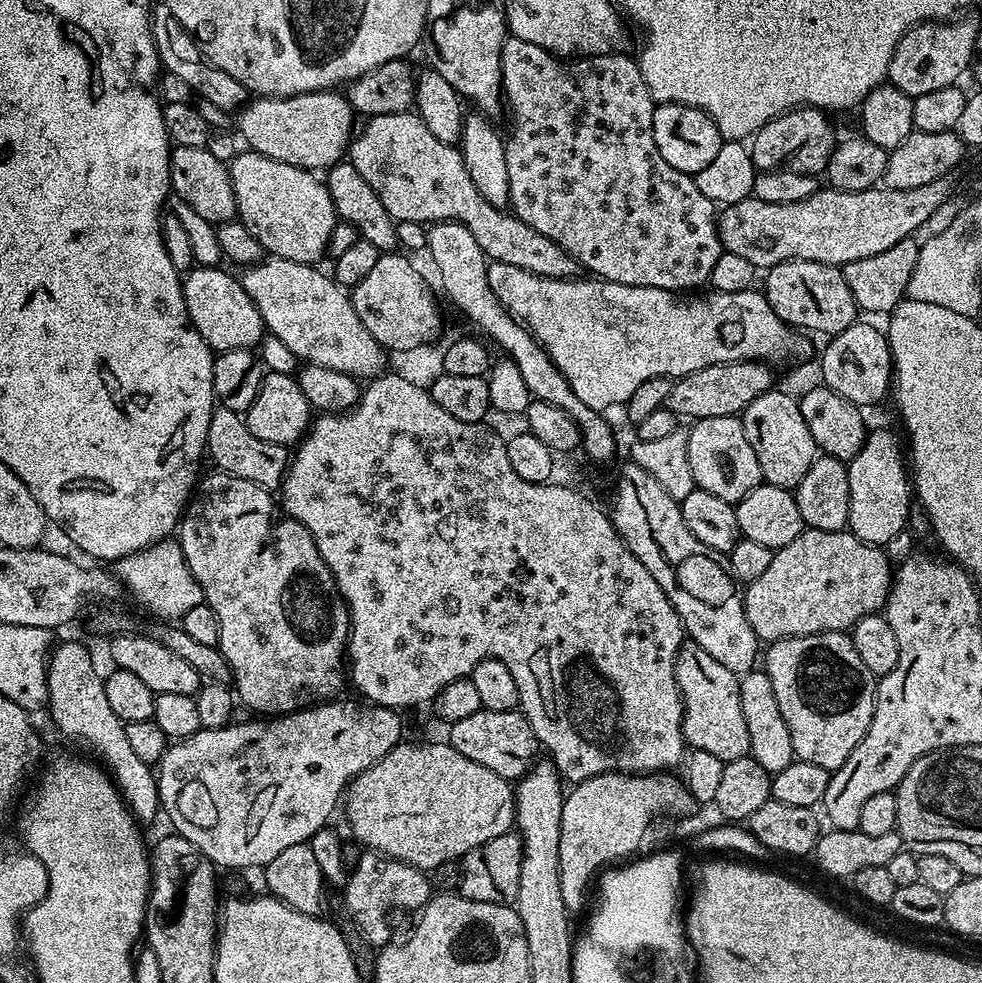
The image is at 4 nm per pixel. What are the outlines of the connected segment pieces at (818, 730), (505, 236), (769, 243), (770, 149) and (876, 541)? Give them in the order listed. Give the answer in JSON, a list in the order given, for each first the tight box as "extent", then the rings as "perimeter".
[{"extent":[762,632,877,774],"perimeter":[[[819,632],[813,636],[784,636],[773,640],[763,653],[762,671],[770,678],[770,686],[774,686],[774,698],[778,698],[778,710],[782,710],[782,718],[786,718],[795,759],[814,762],[814,766],[822,766],[829,774],[835,772],[850,758],[854,746],[862,742],[866,730],[870,730],[876,705],[877,677],[866,670],[858,650],[854,650],[851,635]]]},{"extent":[347,111,578,280],"perimeter":[[[415,111],[399,112],[398,114],[382,114],[381,116],[369,116],[363,121],[364,129],[353,135],[351,144],[348,145],[347,159],[370,182],[370,190],[378,194],[382,206],[397,222],[418,222],[425,226],[439,224],[441,222],[455,222],[465,224],[474,234],[478,246],[482,246],[485,256],[492,262],[506,262],[506,266],[518,266],[518,270],[526,270],[530,274],[538,274],[546,278],[558,278],[559,280],[571,280],[577,275],[578,265],[576,259],[558,242],[550,242],[546,234],[538,234],[534,226],[526,226],[511,211],[490,206],[482,194],[474,187],[474,181],[466,171],[466,162],[462,162],[462,154],[455,144],[447,144],[434,138],[430,134],[430,126],[422,122],[422,118]]]},{"extent":[719,170,960,270],"perimeter":[[[953,170],[934,178],[934,182],[926,182],[926,186],[910,190],[877,186],[857,192],[847,192],[824,186],[814,194],[810,194],[810,198],[802,198],[802,202],[771,204],[749,198],[737,204],[727,205],[719,213],[720,242],[723,251],[739,254],[757,270],[767,270],[787,260],[809,260],[837,266],[858,262],[858,258],[870,258],[870,254],[882,254],[882,250],[890,250],[894,242],[915,237],[916,231],[951,198],[960,184],[960,174],[959,171]]]},{"extent":[750,106,838,176],"perimeter":[[[801,106],[789,108],[782,115],[768,120],[766,126],[756,131],[750,140],[752,161],[757,169],[788,168],[807,176],[823,173],[827,169],[832,149],[838,143],[838,136],[832,133],[831,122],[824,116],[827,115],[821,109]]]},{"extent":[847,428,914,546],"perimeter":[[[880,428],[864,437],[862,450],[847,461],[850,482],[850,510],[847,531],[867,544],[888,546],[888,543],[910,524],[910,507],[914,490],[906,471],[906,456],[900,453],[900,440],[892,432]]]}]

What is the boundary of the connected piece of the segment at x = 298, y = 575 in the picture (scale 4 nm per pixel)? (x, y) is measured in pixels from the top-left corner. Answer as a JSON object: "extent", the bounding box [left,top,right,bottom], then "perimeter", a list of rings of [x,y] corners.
{"extent":[178,470,350,718],"perimeter":[[[219,470],[213,471],[213,473],[213,476],[208,476],[205,480],[203,477],[191,495],[178,525],[178,543],[186,558],[186,566],[190,570],[190,574],[194,574],[198,586],[204,592],[203,603],[209,604],[214,610],[214,614],[218,614],[218,626],[220,627],[218,649],[232,671],[231,683],[234,685],[234,692],[239,703],[245,704],[254,714],[263,714],[265,717],[271,718],[283,716],[285,712],[299,712],[301,708],[310,708],[337,699],[341,695],[340,691],[343,690],[344,684],[346,688],[346,649],[350,621],[348,606],[344,603],[344,597],[340,595],[330,566],[326,566],[310,530],[306,530],[306,526],[302,526],[291,518],[276,520],[278,504],[269,489],[258,486],[254,482],[246,482],[246,478],[234,478]]]}

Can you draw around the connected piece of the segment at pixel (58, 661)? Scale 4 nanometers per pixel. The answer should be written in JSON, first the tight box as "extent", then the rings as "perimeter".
{"extent":[46,640,161,821],"perimeter":[[[64,640],[51,649],[48,657],[48,702],[46,712],[52,715],[56,728],[68,740],[77,740],[93,752],[95,759],[116,782],[128,809],[137,821],[152,820],[161,811],[160,785],[153,765],[142,762],[126,738],[124,721],[110,710],[106,699],[104,676],[96,673],[92,656],[76,640]]]}

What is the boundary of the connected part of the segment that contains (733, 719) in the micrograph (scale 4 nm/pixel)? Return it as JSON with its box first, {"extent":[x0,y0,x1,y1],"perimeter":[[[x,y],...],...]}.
{"extent":[676,642,750,762],"perimeter":[[[688,642],[681,647],[680,653],[676,655],[676,681],[680,687],[680,694],[684,698],[682,730],[684,731],[685,745],[688,748],[706,750],[725,762],[749,755],[750,733],[746,730],[746,718],[742,714],[740,682],[737,676],[730,670],[726,670],[726,666],[722,666],[722,662],[714,662],[714,658],[710,658],[710,654],[706,654],[706,650]]]}

